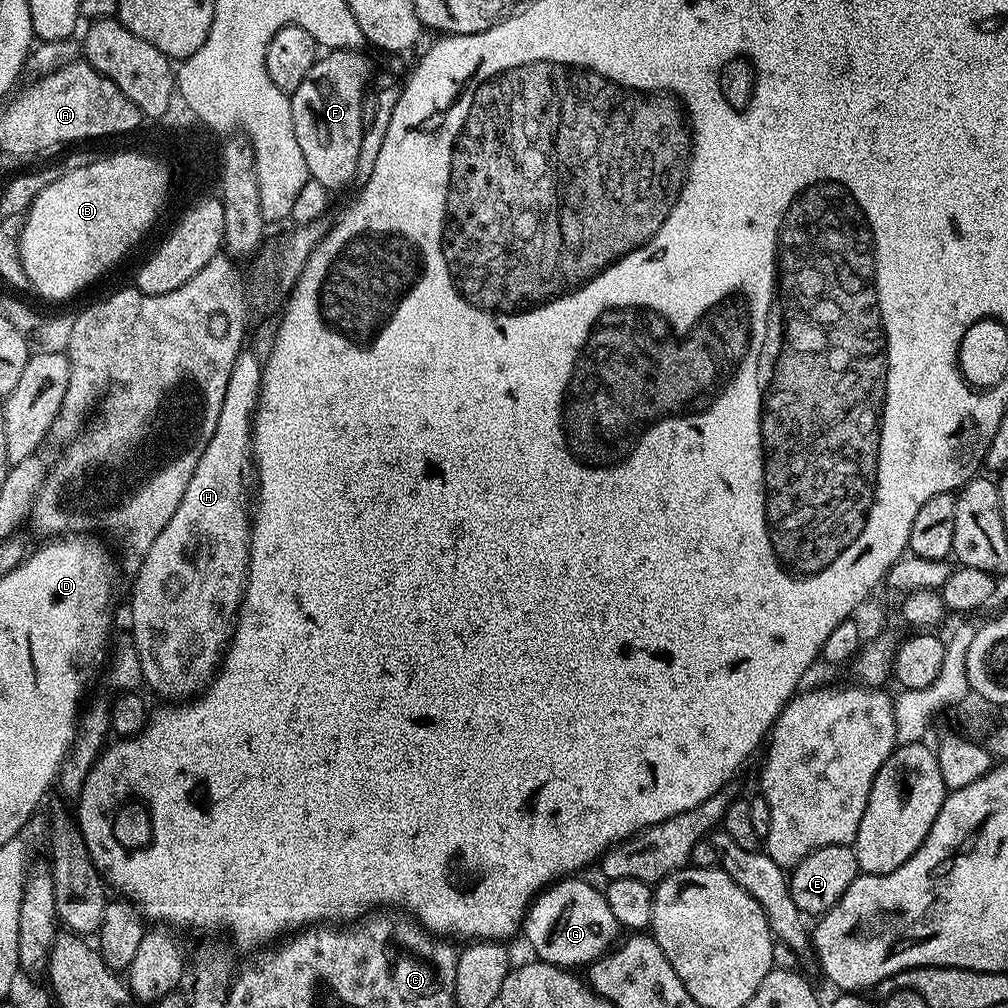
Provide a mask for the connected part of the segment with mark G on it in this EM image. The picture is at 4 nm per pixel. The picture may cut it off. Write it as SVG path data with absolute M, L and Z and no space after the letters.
M584 878L555 881L538 893L536 899L528 905L524 913L522 936L528 939L537 961L559 968L580 970L593 964L598 957L605 956L617 943L622 929L603 891L580 879Z

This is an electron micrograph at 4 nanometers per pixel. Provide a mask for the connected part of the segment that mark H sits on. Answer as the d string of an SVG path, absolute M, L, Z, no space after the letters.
M242 350L238 354L238 358L234 362L234 368L230 370L230 380L226 382L226 398L222 398L222 411L218 413L218 424L214 426L214 434L210 438L210 442L206 442L206 450L202 450L202 458L198 458L198 466L194 466L194 474L190 474L190 482L186 485L186 494L182 494L182 502L178 502L178 510L174 510L174 518L170 518L170 522L166 522L166 526L162 530L162 534L158 534L158 538L154 538L154 546L150 546L150 550L146 554L146 558L142 562L142 566L134 573L136 580L132 584L132 625L130 631L132 634L132 641L136 647L136 653L140 659L140 675L143 683L148 683L148 688L152 692L157 692L161 696L161 701L164 702L187 702L200 695L209 684L212 683L213 676L216 675L220 661L224 658L224 653L228 650L228 642L232 638L232 630L236 626L236 617L240 614L240 603L244 601L244 587L248 581L248 537L250 535L250 469L253 467L254 461L252 459L252 418L256 415L256 404L260 401L260 373L262 371L261 357L256 357L254 353L249 350Z

